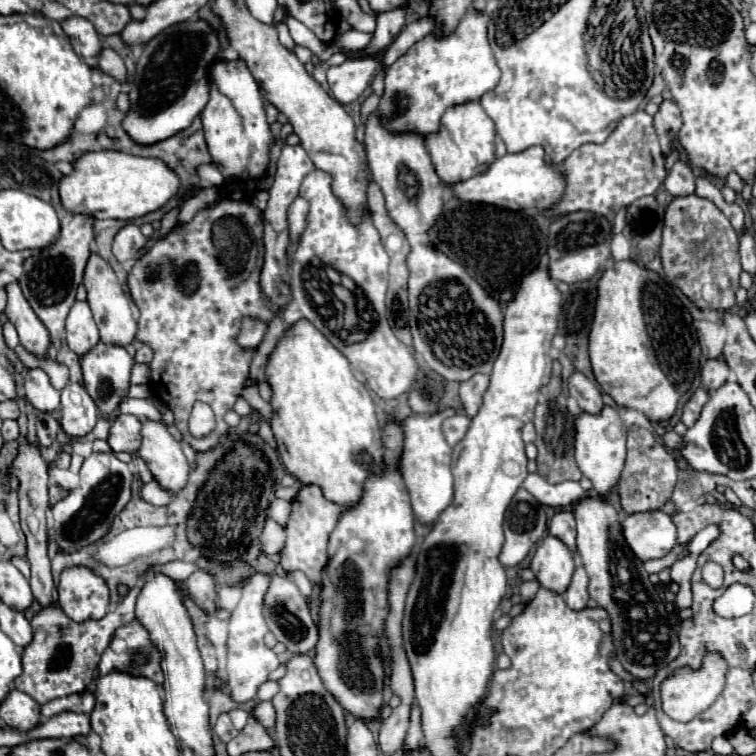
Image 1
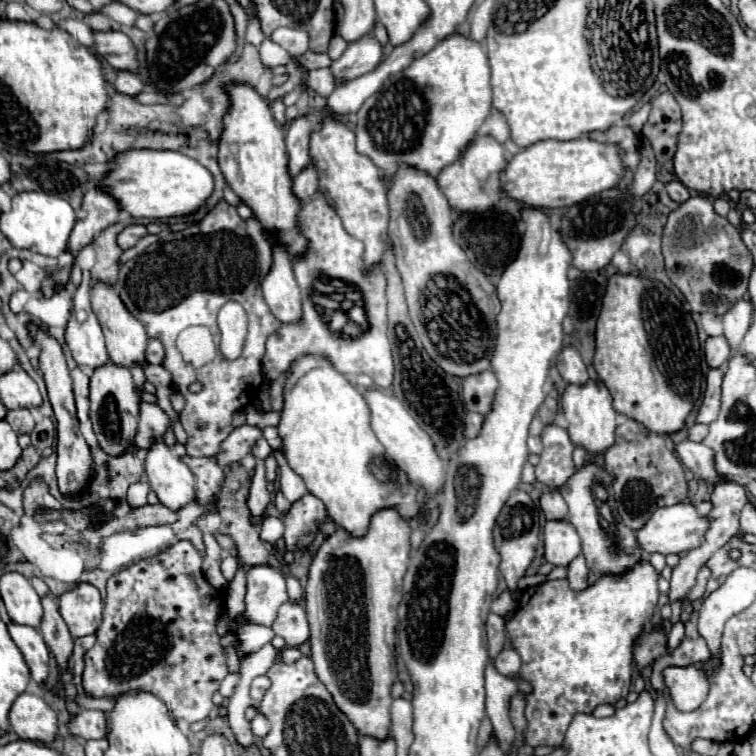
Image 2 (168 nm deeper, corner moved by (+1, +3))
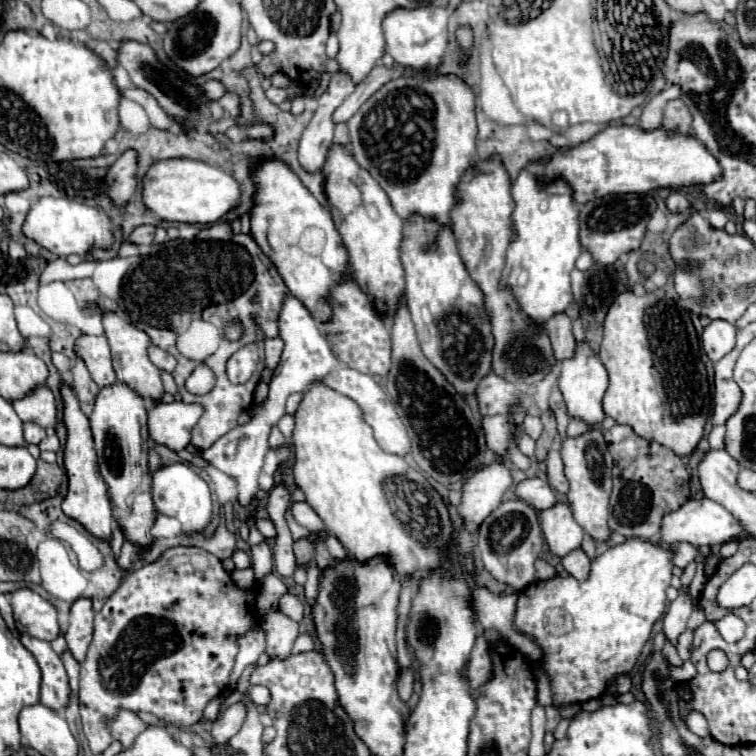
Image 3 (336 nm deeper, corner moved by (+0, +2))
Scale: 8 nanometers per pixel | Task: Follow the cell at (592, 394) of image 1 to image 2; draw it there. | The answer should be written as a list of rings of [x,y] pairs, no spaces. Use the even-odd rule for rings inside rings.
[[[564,346],[556,356],[556,368],[568,384],[584,384],[588,380],[586,364],[574,346]]]

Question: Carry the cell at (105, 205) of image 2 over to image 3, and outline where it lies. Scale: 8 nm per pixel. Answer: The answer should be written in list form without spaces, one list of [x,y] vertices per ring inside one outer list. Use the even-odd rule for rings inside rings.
[[[125,151],[111,167],[105,177],[107,183],[107,195],[117,205],[123,207],[127,201],[135,195],[137,189],[137,177],[135,177],[135,151]]]

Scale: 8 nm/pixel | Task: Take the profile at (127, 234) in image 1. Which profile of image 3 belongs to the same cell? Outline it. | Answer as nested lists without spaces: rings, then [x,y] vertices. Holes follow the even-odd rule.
[[[139,225],[129,235],[129,241],[135,243],[135,245],[149,245],[149,243],[153,243],[153,235],[155,235],[155,227],[153,225]]]

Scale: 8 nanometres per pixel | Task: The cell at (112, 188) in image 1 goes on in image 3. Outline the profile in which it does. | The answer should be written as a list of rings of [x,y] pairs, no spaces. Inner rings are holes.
[[[171,159],[155,161],[143,177],[143,205],[163,221],[183,223],[215,223],[219,221],[239,199],[237,181],[223,169],[213,167],[199,159]]]

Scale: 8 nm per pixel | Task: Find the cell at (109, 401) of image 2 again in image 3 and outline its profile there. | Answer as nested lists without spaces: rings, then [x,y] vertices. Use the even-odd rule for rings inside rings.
[[[115,383],[99,389],[93,413],[89,417],[95,451],[101,467],[101,475],[109,485],[109,497],[115,503],[115,519],[123,527],[123,535],[135,545],[149,545],[149,529],[157,515],[151,501],[151,475],[147,469],[147,435],[143,437],[145,405],[143,397],[125,383]]]

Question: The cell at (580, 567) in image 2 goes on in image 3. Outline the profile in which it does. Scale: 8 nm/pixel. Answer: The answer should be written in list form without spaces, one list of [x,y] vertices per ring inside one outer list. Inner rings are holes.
[[[575,549],[575,551],[571,551],[569,555],[565,555],[565,557],[561,559],[561,563],[563,563],[565,571],[567,571],[569,575],[573,575],[577,581],[585,581],[585,579],[587,579],[591,561],[589,561],[587,555],[583,553],[583,549]]]

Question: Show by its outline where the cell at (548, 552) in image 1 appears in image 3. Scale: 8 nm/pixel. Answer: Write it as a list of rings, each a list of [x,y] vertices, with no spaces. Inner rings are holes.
[[[557,503],[555,507],[541,511],[539,521],[541,521],[541,529],[549,545],[549,551],[553,555],[565,557],[573,549],[581,547],[583,529],[573,519],[573,513],[567,503]]]

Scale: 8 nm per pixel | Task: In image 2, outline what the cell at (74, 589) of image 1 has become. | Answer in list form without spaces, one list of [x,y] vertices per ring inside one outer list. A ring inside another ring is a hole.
[[[78,584],[58,598],[60,616],[64,618],[72,638],[94,634],[102,622],[102,598],[92,584]]]

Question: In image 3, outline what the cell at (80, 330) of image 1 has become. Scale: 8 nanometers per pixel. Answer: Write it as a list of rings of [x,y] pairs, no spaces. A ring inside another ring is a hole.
[[[81,335],[75,341],[75,353],[79,359],[85,361],[93,381],[99,387],[115,383],[115,371],[111,365],[111,355],[109,355],[109,343],[105,335]]]

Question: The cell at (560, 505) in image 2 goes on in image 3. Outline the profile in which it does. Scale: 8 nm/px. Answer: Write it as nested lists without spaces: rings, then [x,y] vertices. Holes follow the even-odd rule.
[[[525,479],[523,483],[517,485],[517,497],[533,505],[537,511],[549,509],[551,505],[557,505],[557,497],[549,483],[545,479]]]

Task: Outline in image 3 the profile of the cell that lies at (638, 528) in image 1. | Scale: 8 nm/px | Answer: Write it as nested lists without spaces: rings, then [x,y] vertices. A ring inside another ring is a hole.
[[[703,497],[703,499],[689,499],[675,513],[667,513],[667,517],[663,517],[661,541],[665,545],[687,541],[687,543],[691,543],[695,547],[701,547],[701,545],[713,547],[713,545],[723,545],[723,543],[739,537],[741,533],[743,533],[743,529],[739,527],[735,517],[725,507],[721,507],[719,503]]]

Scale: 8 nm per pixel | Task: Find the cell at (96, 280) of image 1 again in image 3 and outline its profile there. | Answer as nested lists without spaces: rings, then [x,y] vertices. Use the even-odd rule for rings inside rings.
[[[113,311],[103,313],[103,327],[105,327],[109,347],[111,347],[111,357],[113,357],[113,367],[115,367],[115,373],[117,373],[117,381],[127,383],[135,391],[139,391],[143,397],[151,397],[155,401],[161,399],[161,395],[163,395],[161,373],[147,357],[147,347],[151,343],[147,333],[143,333],[141,329],[135,329],[135,325],[131,325],[127,319],[119,317]]]

